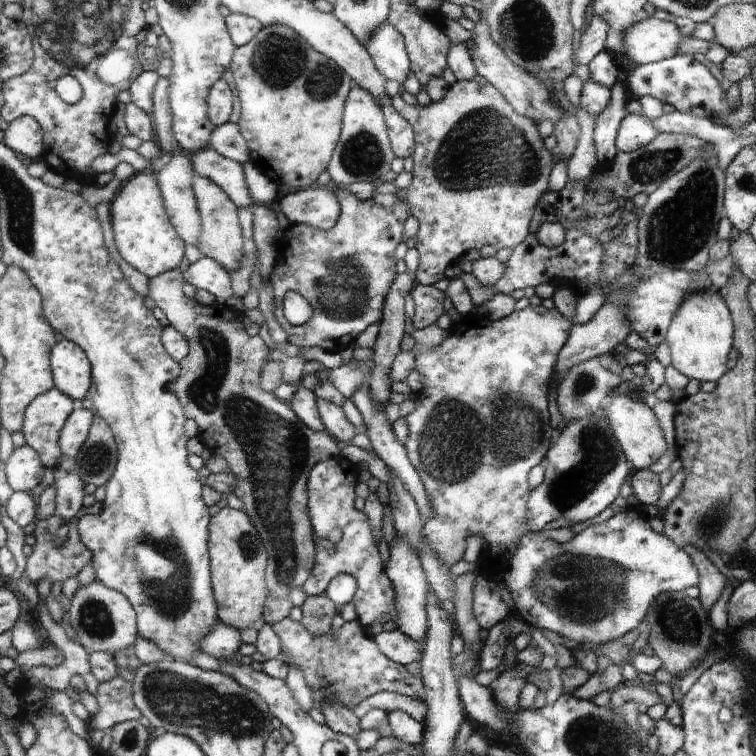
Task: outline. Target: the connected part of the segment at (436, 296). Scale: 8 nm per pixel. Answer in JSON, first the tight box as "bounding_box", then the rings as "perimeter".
{"bounding_box":[411,283,446,331],"perimeter":[[[416,283],[411,290],[415,304],[413,325],[416,331],[428,328],[435,324],[436,320],[444,314],[443,300],[446,293],[437,289],[434,285],[420,285]]]}

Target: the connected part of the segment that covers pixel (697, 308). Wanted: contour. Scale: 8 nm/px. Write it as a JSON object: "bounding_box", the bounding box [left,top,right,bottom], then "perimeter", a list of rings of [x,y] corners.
{"bounding_box":[665,290,735,383],"perimeter":[[[716,290],[694,292],[684,300],[684,306],[668,326],[665,341],[670,348],[671,365],[690,379],[696,378],[701,383],[716,382],[728,370],[728,354],[735,346],[734,336],[734,318],[722,294]]]}

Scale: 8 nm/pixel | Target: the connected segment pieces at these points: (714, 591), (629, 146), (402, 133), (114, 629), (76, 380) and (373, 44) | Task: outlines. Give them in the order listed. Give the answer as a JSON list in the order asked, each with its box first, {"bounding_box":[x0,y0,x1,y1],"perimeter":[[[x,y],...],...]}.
[{"bounding_box":[685,548,729,612],"perimeter":[[[689,548],[685,552],[698,567],[699,571],[699,599],[703,601],[704,608],[710,612],[714,604],[719,600],[722,591],[729,580],[714,566],[701,550]]]},{"bounding_box":[615,113,658,152],"perimeter":[[[628,113],[620,124],[615,145],[622,152],[635,151],[652,143],[656,136],[658,136],[658,130],[652,120],[644,115]]]},{"bounding_box":[378,94,415,158],"perimeter":[[[385,94],[378,101],[386,118],[387,132],[390,134],[392,152],[400,158],[413,156],[415,151],[415,134],[410,122],[406,122],[395,106],[392,106],[391,96]]]},{"bounding_box":[69,579,139,656],"perimeter":[[[94,579],[91,583],[80,586],[71,601],[69,620],[76,632],[77,643],[85,648],[87,653],[102,651],[115,656],[116,652],[122,652],[135,644],[136,635],[139,633],[138,617],[126,596]]]},{"bounding_box":[52,337,92,400],"perimeter":[[[61,337],[52,351],[53,371],[56,387],[72,397],[72,400],[86,398],[92,386],[92,366],[80,345]]]},{"bounding_box":[365,22,412,87],"perimeter":[[[384,22],[365,47],[380,74],[402,87],[412,69],[402,34],[390,22]]]}]

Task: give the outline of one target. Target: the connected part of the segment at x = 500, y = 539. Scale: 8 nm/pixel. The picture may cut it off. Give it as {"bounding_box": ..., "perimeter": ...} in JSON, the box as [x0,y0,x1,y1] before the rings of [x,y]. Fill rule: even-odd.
{"bounding_box":[406,286,606,568],"perimeter":[[[592,286],[586,294],[580,295],[576,302],[576,314],[570,320],[561,313],[555,306],[545,309],[542,305],[536,307],[529,306],[521,311],[512,311],[508,316],[493,321],[492,326],[481,327],[479,325],[472,328],[463,335],[457,337],[451,334],[440,346],[436,348],[428,348],[422,350],[415,356],[416,372],[422,374],[424,387],[412,397],[415,400],[416,408],[412,410],[406,417],[408,424],[408,437],[406,448],[408,460],[416,469],[418,476],[422,479],[422,484],[426,489],[430,506],[432,506],[432,518],[425,522],[423,528],[423,538],[432,546],[432,552],[436,555],[436,559],[442,560],[448,568],[454,566],[462,560],[464,550],[466,550],[467,538],[472,536],[480,536],[483,545],[487,544],[519,544],[520,539],[525,535],[524,522],[526,522],[526,500],[529,499],[530,488],[528,488],[528,472],[532,466],[540,464],[544,454],[550,450],[550,438],[552,438],[552,428],[550,428],[550,416],[548,416],[548,408],[546,408],[546,396],[548,396],[548,380],[554,374],[554,364],[556,364],[556,354],[566,346],[568,335],[574,324],[586,324],[598,312],[599,308],[604,306],[606,296],[601,286]]]}

